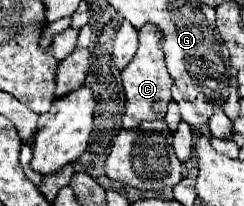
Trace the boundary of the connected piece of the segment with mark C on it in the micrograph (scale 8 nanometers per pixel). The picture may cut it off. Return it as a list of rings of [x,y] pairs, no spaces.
[[[146,24],[140,30],[140,46],[134,56],[134,62],[126,66],[126,72],[122,72],[122,86],[126,94],[126,110],[122,118],[122,128],[130,130],[136,128],[140,122],[148,120],[164,120],[168,102],[172,100],[170,96],[170,86],[172,78],[168,76],[168,70],[164,66],[164,54],[160,50],[160,34],[154,30],[154,24]]]

